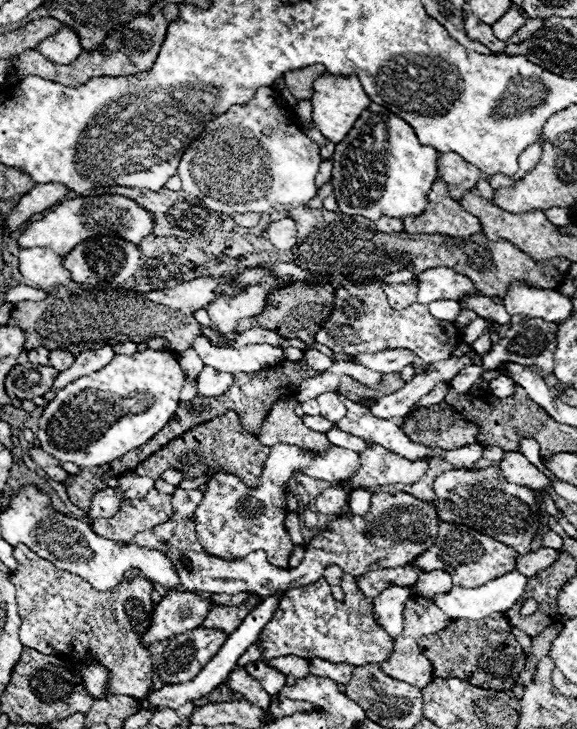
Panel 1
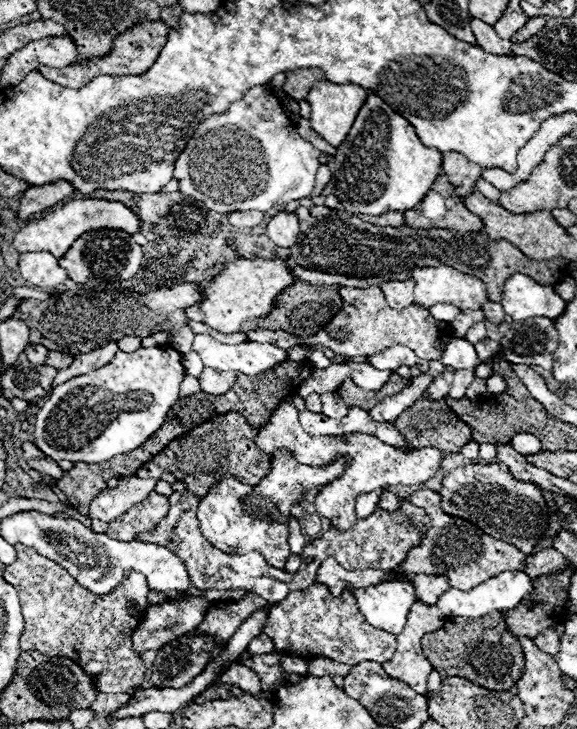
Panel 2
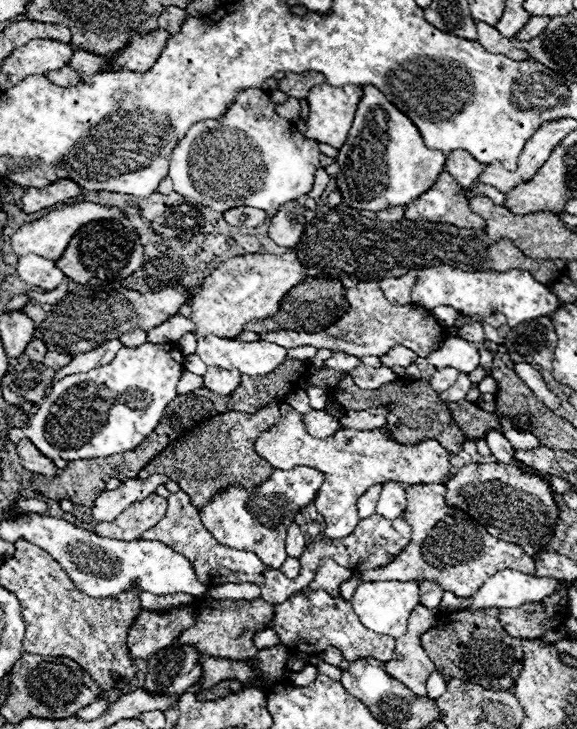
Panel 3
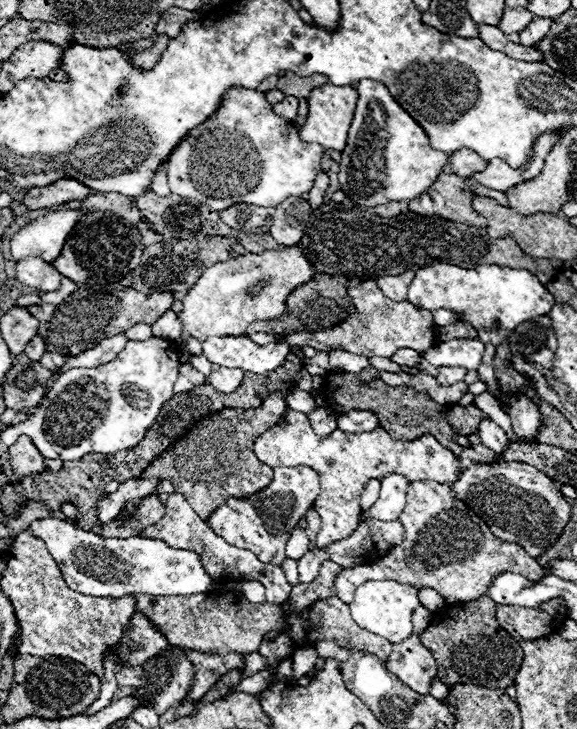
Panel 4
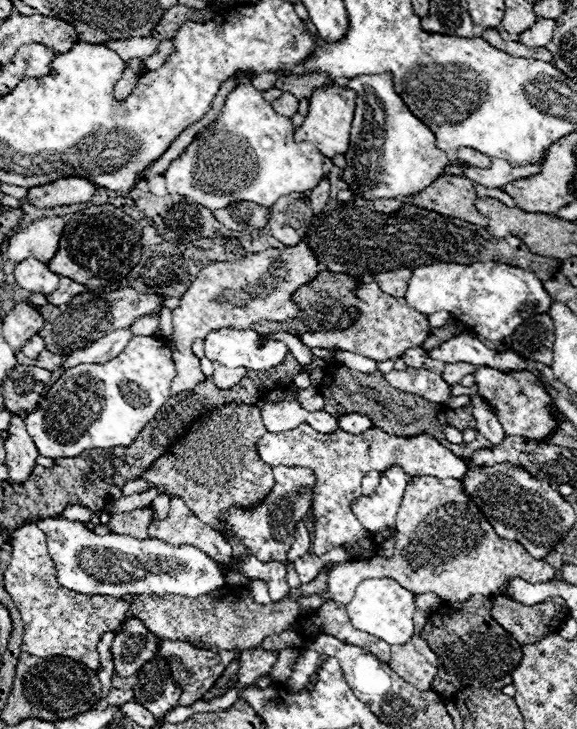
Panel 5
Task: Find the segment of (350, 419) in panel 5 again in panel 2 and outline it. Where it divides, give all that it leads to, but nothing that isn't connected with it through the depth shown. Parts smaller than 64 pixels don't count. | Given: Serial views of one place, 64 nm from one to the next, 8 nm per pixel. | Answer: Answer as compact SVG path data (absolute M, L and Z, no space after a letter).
M432 360L430 362L430 370L426 374L420 374L416 378L410 380L410 386L406 386L404 390L400 390L394 396L388 396L384 400L380 400L380 404L376 404L370 410L372 420L376 422L392 422L396 420L402 412L406 412L418 398L422 398L422 394L428 390L428 386L432 384L432 380L444 372L448 372L450 368L446 368L444 364L440 364L440 360Z

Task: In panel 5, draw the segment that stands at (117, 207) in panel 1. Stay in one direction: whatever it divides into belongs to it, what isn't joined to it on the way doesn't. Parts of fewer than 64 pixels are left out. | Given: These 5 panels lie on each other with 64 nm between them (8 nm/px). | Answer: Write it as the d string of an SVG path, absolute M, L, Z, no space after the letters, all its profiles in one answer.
M48 216L20 228L8 242L6 256L18 264L26 258L50 262L58 250L66 216Z

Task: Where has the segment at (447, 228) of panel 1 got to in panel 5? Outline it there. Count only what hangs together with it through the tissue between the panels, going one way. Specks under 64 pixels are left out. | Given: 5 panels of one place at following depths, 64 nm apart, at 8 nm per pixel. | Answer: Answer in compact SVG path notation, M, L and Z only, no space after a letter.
M440 176L436 182L424 188L424 192L414 196L412 204L424 210L442 212L444 216L460 218L464 222L486 228L488 218L476 210L474 200L476 200L474 184L468 178Z

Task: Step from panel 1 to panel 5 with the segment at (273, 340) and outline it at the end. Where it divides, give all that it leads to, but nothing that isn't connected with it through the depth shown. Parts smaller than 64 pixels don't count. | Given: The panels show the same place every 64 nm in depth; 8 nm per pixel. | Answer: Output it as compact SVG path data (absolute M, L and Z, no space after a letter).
M362 282L356 288L356 298L360 300L360 316L346 330L332 332L306 332L298 338L308 348L326 348L326 350L348 350L362 354L372 360L396 360L408 348L422 348L424 340L430 334L428 316L410 308L404 298L394 298L384 294L376 282Z

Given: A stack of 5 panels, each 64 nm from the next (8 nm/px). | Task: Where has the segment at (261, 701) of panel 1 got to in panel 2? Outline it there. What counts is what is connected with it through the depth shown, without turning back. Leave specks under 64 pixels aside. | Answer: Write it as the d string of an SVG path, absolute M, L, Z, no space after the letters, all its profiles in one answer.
M232 664L220 678L220 684L230 684L230 686L238 686L240 690L244 690L246 694L252 696L260 696L262 694L262 686L260 680L256 676L256 672L252 672L248 666L244 664Z

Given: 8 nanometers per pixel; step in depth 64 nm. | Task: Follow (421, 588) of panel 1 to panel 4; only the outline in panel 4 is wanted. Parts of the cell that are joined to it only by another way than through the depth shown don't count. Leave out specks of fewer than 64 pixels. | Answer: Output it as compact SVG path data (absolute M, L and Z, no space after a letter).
M422 588L420 592L418 592L418 598L420 598L420 604L424 606L424 608L428 608L428 610L432 610L432 612L436 612L436 610L440 610L442 606L444 606L444 598L436 592L436 590L432 590L432 588Z

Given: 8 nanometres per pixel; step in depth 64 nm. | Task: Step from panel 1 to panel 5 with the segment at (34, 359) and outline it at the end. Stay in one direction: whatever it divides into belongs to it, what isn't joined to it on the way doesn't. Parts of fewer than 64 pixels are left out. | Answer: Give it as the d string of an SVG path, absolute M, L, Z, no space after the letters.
M36 334L36 336L32 336L30 340L28 340L28 344L24 344L24 348L22 348L22 352L28 356L28 358L36 358L36 356L40 356L40 352L44 350L44 340Z

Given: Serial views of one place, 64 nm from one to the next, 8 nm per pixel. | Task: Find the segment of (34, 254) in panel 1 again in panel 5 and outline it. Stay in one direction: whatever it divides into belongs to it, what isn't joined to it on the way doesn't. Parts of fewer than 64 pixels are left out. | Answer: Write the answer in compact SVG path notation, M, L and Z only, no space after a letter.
M32 258L16 264L14 276L20 288L30 292L40 292L40 294L52 294L60 284L60 276L48 270L48 264Z

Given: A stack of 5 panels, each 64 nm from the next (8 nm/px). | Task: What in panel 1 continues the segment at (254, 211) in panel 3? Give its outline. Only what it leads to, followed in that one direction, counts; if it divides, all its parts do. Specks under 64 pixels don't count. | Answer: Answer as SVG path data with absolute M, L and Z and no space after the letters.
M246 212L246 214L234 214L232 218L234 218L234 222L236 222L238 226L244 226L244 228L252 228L252 226L256 226L256 224L258 224L258 220L260 220L260 214L254 214L254 212Z

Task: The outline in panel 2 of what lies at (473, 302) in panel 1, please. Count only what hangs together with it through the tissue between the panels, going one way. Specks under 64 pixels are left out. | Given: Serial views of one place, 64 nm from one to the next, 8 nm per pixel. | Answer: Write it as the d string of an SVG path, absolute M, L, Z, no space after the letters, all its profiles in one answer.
M488 302L488 304L482 304L480 310L484 312L484 316L486 316L488 322L494 322L494 324L502 324L502 322L504 322L506 312L504 312L504 308L502 308L500 302Z

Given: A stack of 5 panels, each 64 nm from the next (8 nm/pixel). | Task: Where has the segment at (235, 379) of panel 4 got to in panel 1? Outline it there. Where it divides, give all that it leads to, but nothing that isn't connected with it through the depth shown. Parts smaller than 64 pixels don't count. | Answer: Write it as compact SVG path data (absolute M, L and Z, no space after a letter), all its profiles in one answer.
M204 366L202 374L196 378L196 388L200 396L208 396L208 398L216 398L220 394L224 394L234 382L234 374L230 372L216 372L214 368Z

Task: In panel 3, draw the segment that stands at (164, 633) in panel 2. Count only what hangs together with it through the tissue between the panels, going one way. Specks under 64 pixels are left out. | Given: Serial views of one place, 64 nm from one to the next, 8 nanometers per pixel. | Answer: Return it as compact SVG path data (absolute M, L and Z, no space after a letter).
M184 606L172 612L140 612L128 630L128 648L132 658L146 658L164 646L170 646L184 628L196 624L196 608Z

